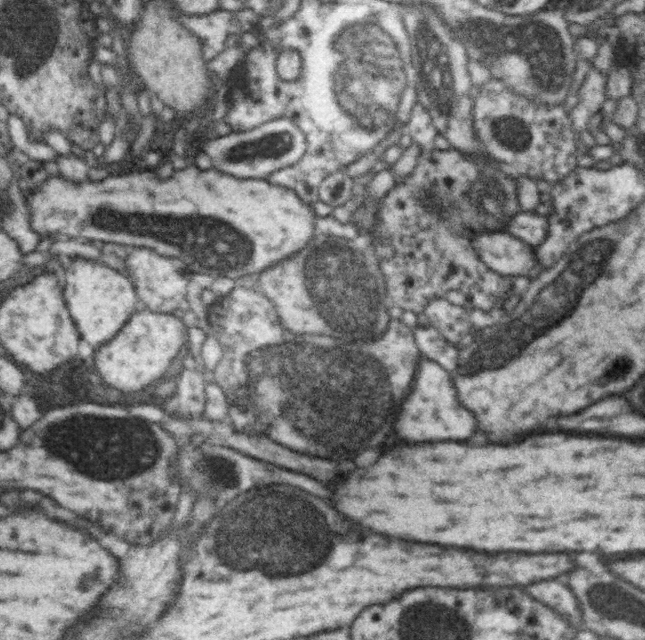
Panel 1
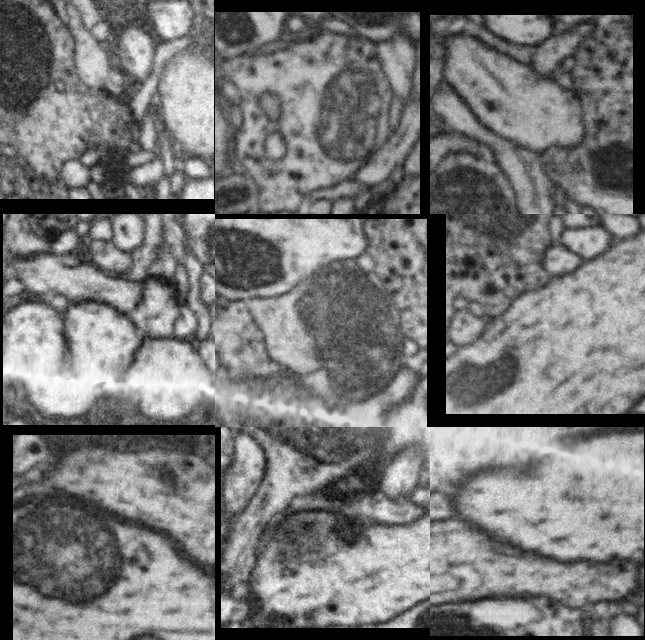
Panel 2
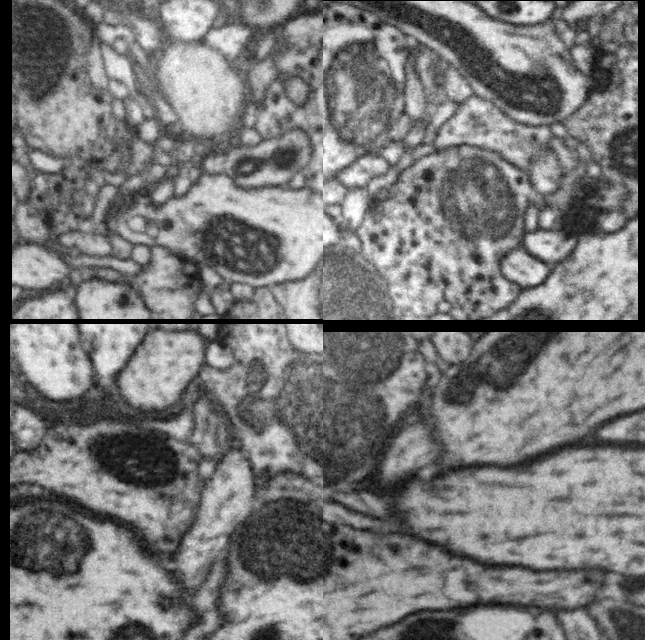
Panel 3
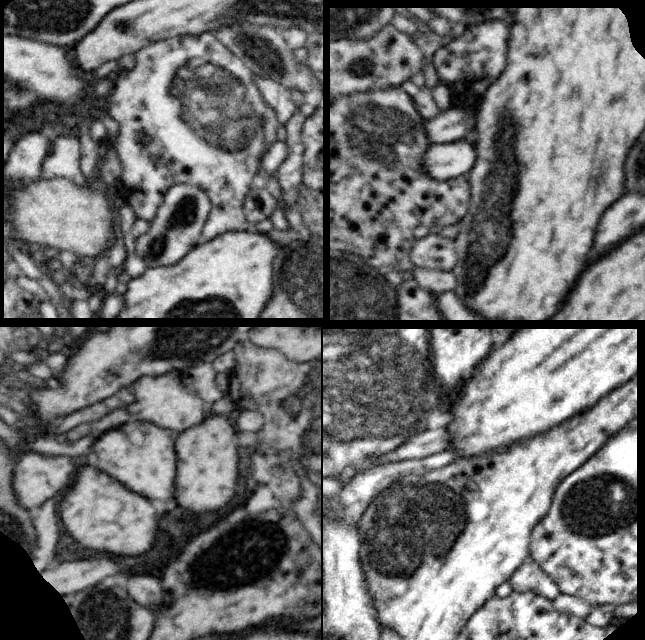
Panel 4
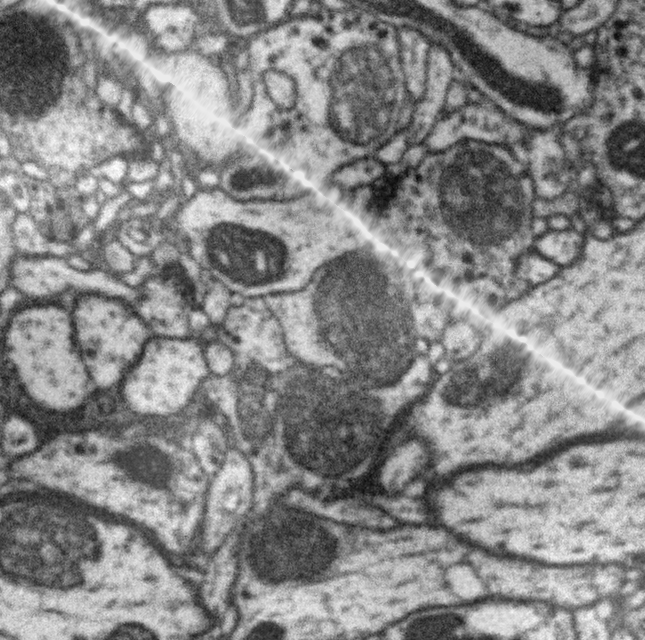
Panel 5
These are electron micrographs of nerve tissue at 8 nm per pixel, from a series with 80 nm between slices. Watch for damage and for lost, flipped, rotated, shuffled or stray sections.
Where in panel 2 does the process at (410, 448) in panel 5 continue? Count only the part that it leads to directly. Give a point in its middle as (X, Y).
(401, 477)

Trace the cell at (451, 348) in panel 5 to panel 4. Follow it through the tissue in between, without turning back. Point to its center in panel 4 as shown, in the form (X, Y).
(435, 252)

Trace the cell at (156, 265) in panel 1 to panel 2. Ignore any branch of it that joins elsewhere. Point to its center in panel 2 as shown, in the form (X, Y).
(156, 316)

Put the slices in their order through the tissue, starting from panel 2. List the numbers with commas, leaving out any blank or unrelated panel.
2, 5, 3, 4, 1

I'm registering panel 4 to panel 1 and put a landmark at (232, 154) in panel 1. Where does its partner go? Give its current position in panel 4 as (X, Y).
(152, 244)

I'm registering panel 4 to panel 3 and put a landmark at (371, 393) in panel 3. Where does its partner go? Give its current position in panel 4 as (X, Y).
(390, 347)

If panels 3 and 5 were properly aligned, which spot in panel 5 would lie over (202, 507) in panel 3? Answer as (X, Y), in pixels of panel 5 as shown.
(199, 508)

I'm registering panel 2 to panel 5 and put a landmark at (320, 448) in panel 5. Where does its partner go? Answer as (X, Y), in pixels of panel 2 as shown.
(327, 432)

